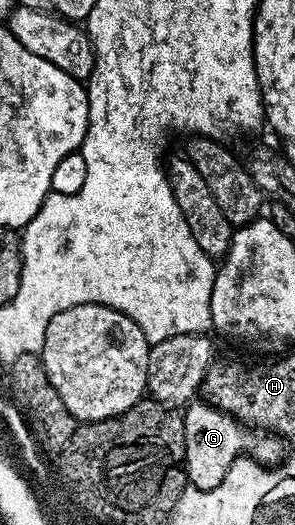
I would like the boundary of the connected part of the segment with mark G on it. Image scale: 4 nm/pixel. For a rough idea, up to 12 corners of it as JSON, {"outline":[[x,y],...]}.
{"outline":[[196,400],[183,411],[184,470],[197,490],[222,484],[249,431]]}

